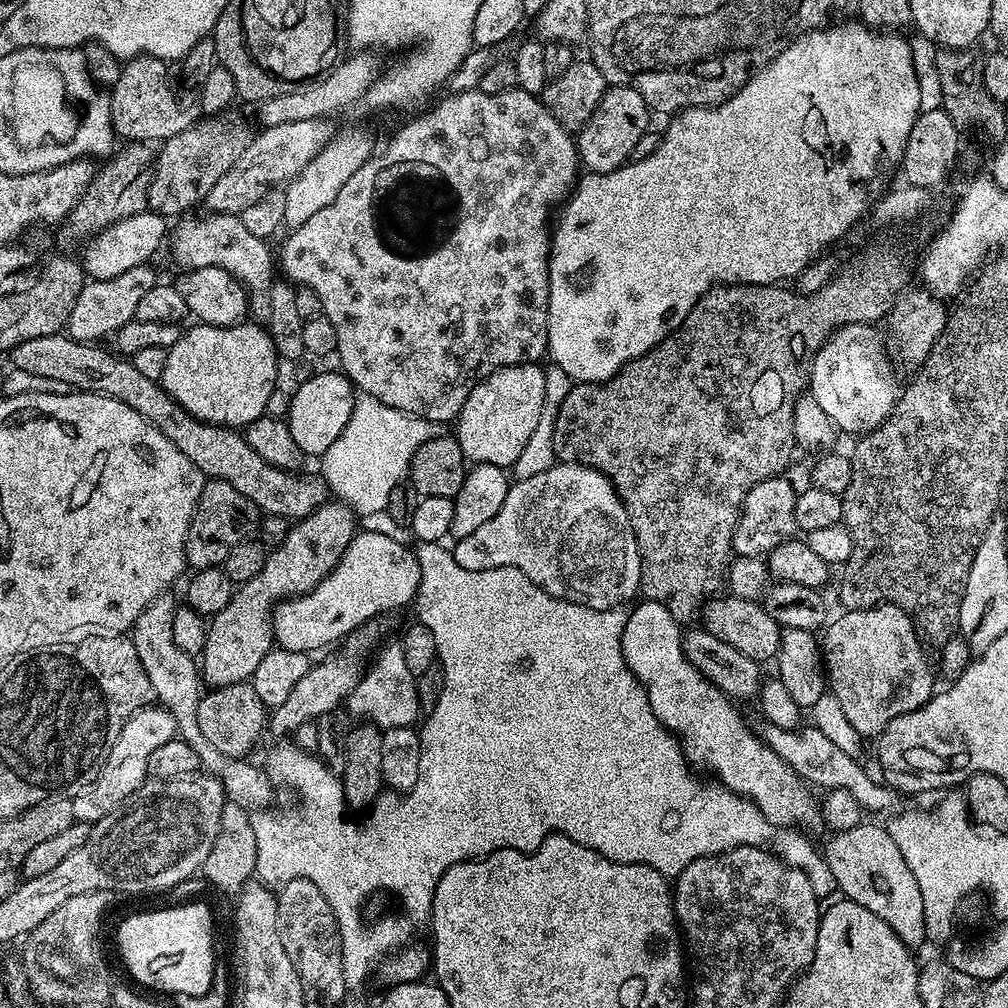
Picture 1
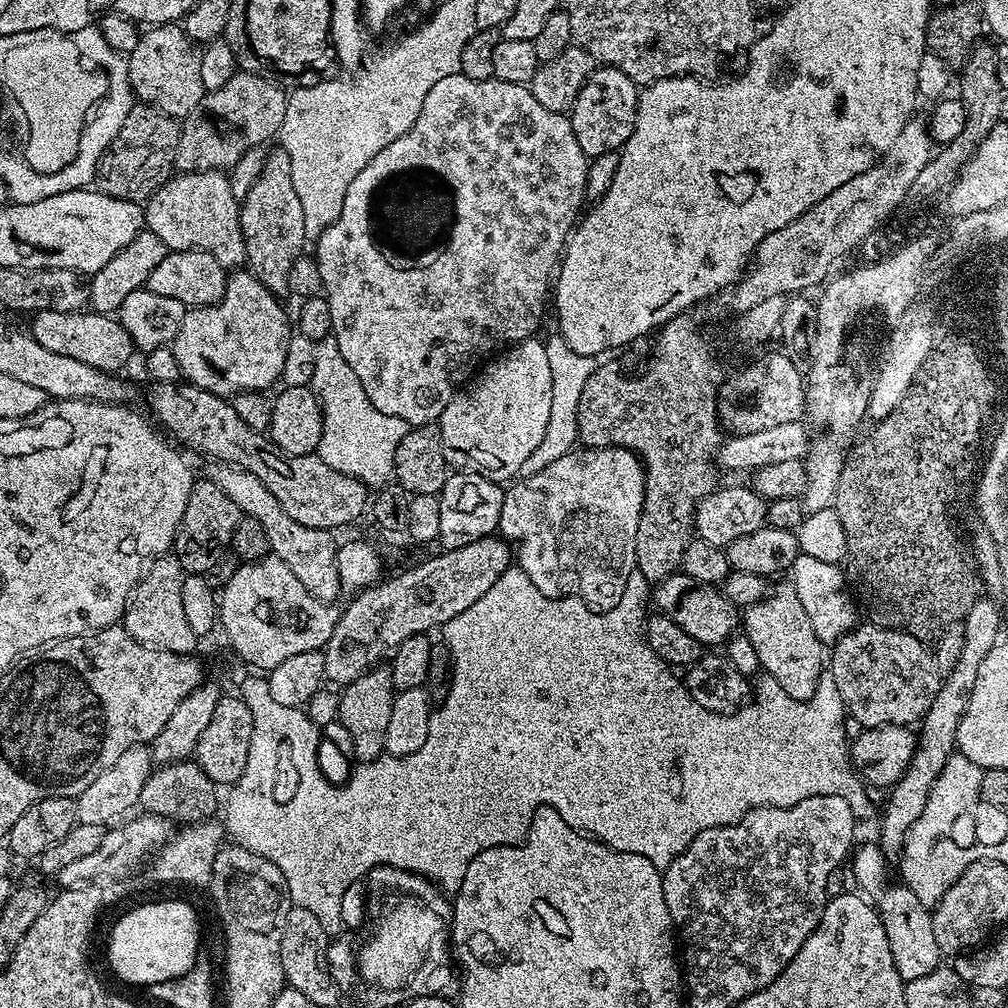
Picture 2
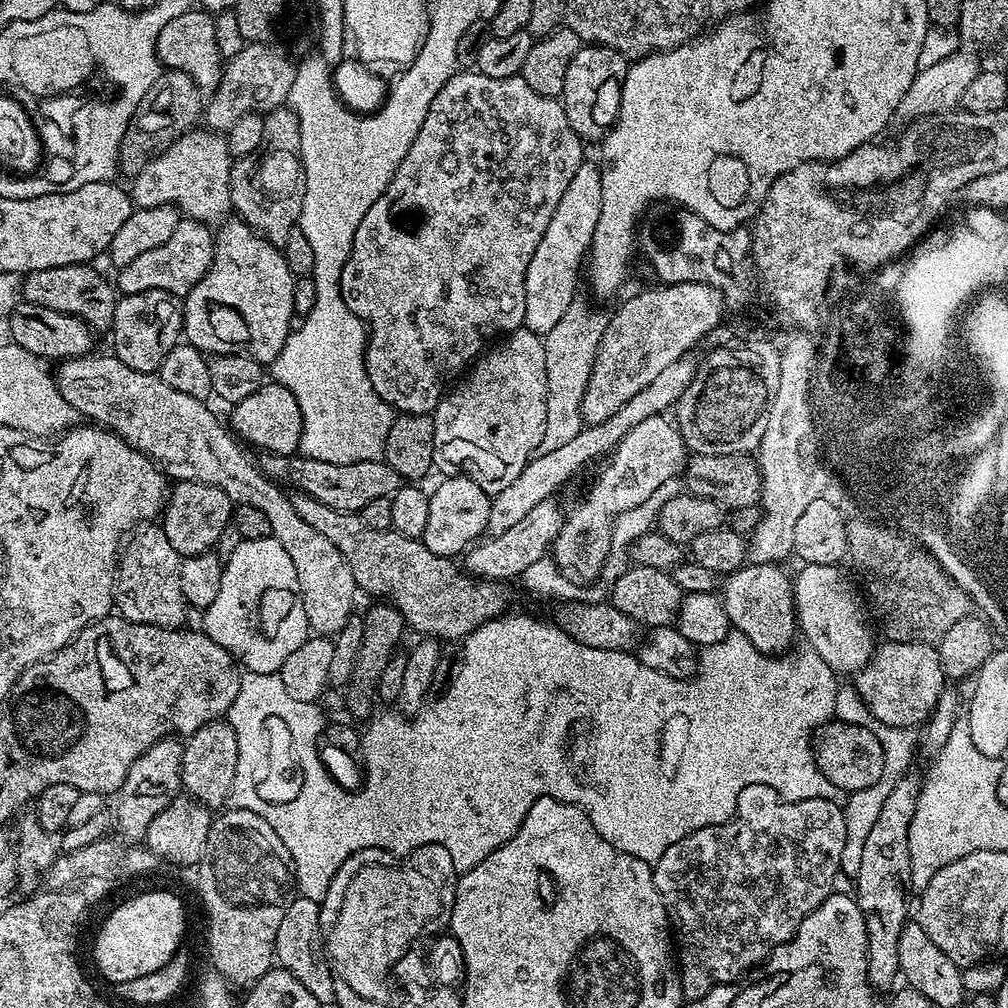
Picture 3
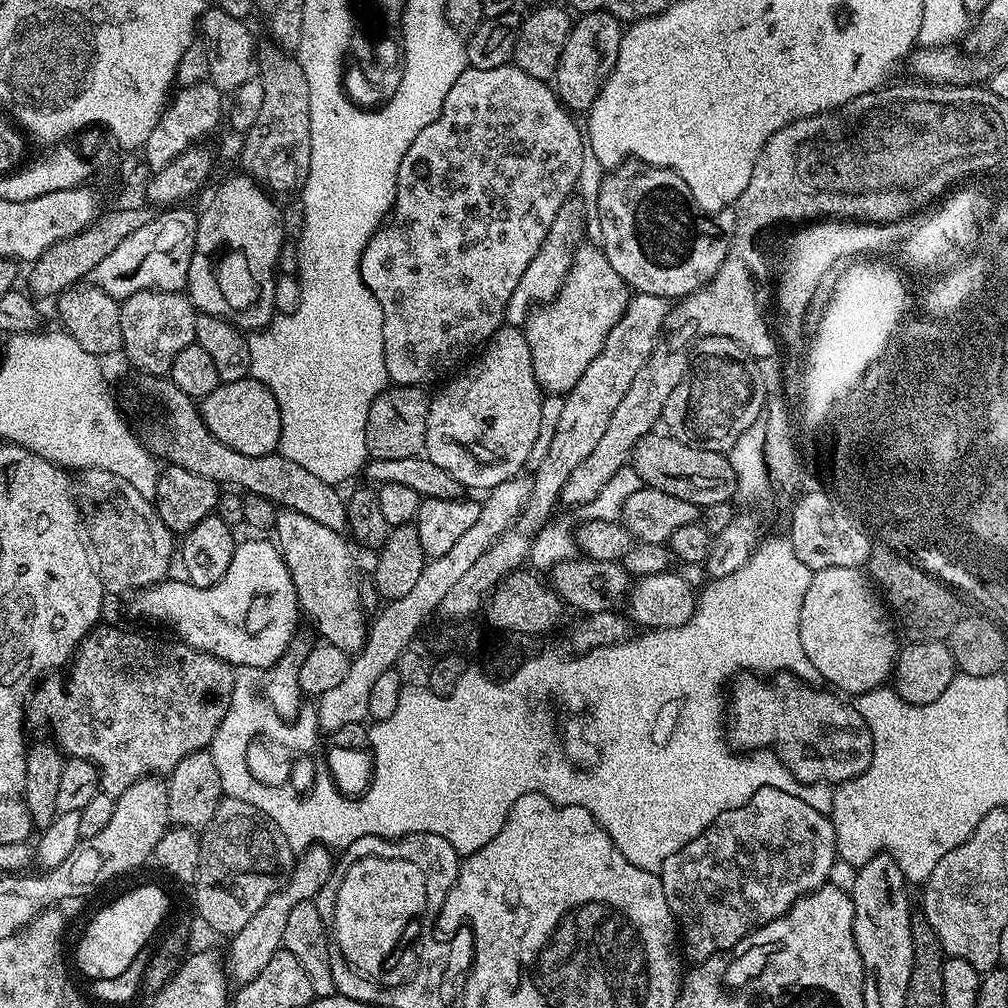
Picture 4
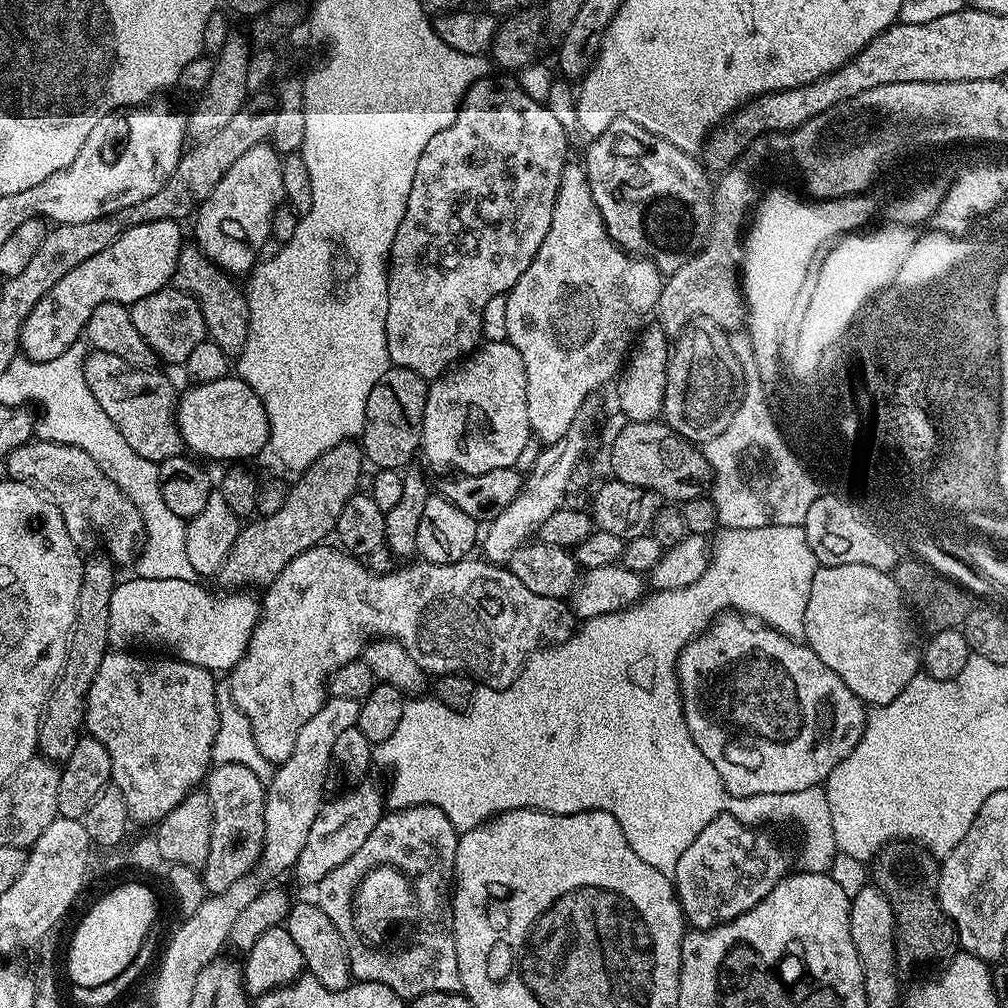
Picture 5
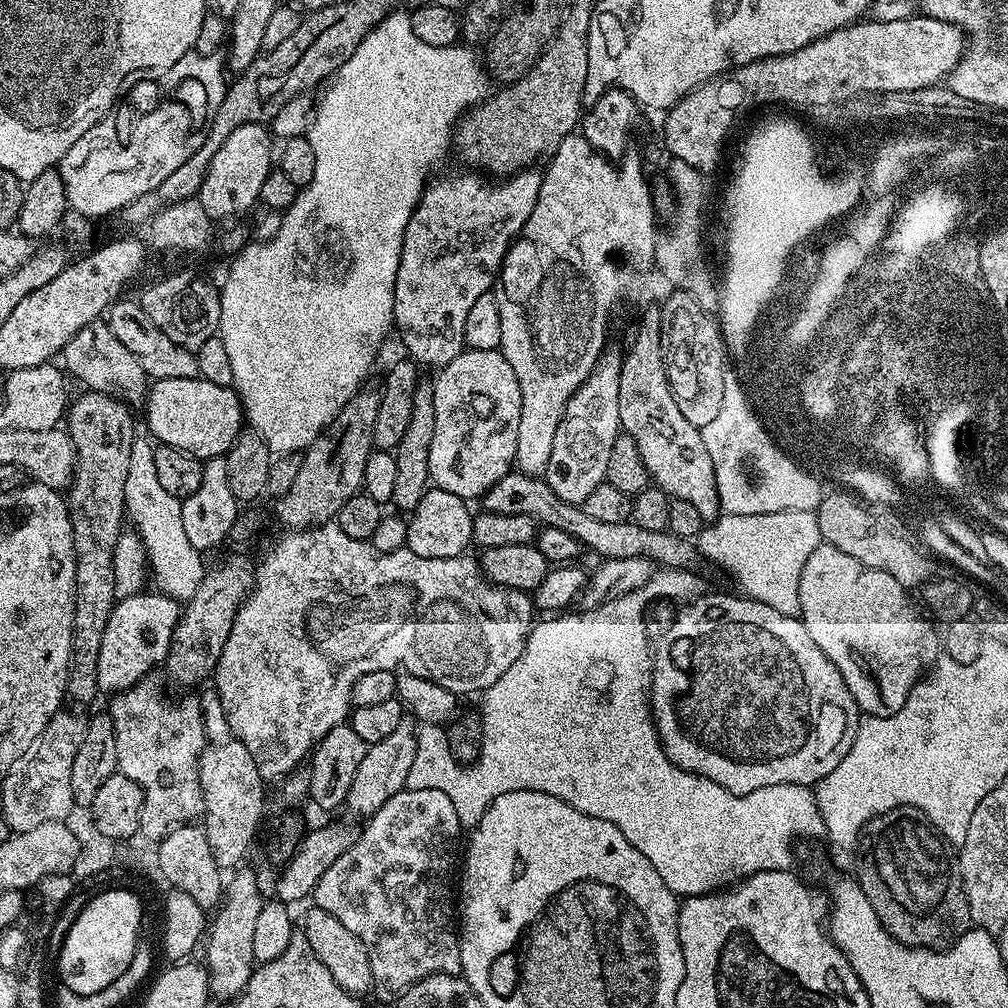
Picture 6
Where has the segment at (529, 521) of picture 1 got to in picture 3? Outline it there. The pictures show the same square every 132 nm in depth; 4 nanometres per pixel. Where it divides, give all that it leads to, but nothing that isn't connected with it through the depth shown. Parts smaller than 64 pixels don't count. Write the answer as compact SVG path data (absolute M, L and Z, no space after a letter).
M661 414L638 422L614 449L609 460L608 466L599 472L586 499L567 513L552 547L552 556L558 566L565 571L576 572L582 578L594 577L608 554L611 555L615 519L630 509L644 505L652 492L662 487L668 478L681 475L687 467L688 451L679 428L669 417Z

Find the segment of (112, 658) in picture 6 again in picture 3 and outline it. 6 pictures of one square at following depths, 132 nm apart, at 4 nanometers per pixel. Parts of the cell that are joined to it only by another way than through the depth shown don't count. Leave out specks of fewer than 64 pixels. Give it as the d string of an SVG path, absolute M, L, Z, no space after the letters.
M272 535L257 540L241 540L240 545L223 561L224 573L222 586L218 586L218 598L203 609L204 635L210 637L222 650L226 650L247 671L258 674L279 673L282 662L302 646L310 635L306 610L302 606L298 574L294 574L294 562L290 562L290 554L282 550L282 542Z

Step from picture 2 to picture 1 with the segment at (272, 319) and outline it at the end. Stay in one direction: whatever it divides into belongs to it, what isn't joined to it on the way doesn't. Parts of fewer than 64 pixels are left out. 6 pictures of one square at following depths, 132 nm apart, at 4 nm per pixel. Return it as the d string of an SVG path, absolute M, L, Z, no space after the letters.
M199 322L193 323L193 325L193 328L189 332L188 329L181 331L178 342L174 342L174 346L167 349L166 370L162 374L159 383L164 385L165 390L170 394L170 398L177 400L194 419L202 421L203 424L216 424L220 428L243 430L247 428L250 422L254 422L257 418L265 415L269 411L268 399L271 398L272 391L276 388L276 364L278 365L278 357L276 355L276 348L272 344L272 337L268 335L267 331L261 325L253 322L231 324L229 328L210 326L209 324Z

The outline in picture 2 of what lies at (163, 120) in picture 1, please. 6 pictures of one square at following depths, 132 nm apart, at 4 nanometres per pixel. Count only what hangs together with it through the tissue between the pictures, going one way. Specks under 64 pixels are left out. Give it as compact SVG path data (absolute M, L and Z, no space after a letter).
M179 23L158 24L141 31L138 46L127 53L128 81L132 83L133 97L139 103L160 109L168 116L183 118L187 116L198 102L202 102L204 97L204 87L202 86L202 62L200 61L201 49L196 41L185 34L183 27Z

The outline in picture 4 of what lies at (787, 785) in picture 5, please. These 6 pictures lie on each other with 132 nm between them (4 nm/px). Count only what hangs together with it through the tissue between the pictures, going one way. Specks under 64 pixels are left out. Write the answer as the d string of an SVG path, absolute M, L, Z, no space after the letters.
M744 674L731 685L730 712L731 715L732 712L736 715L736 721L733 724L731 721L726 736L733 745L736 743L740 748L776 747L784 759L781 760L783 767L789 768L801 784L837 786L866 771L872 761L872 735L864 719L856 715L855 711L849 710L849 701L847 704L846 701L839 700L844 698L832 690L827 690L820 696L819 690L814 688L816 686L809 686L791 674L777 675L773 684L767 684L764 680L767 679L756 674Z

